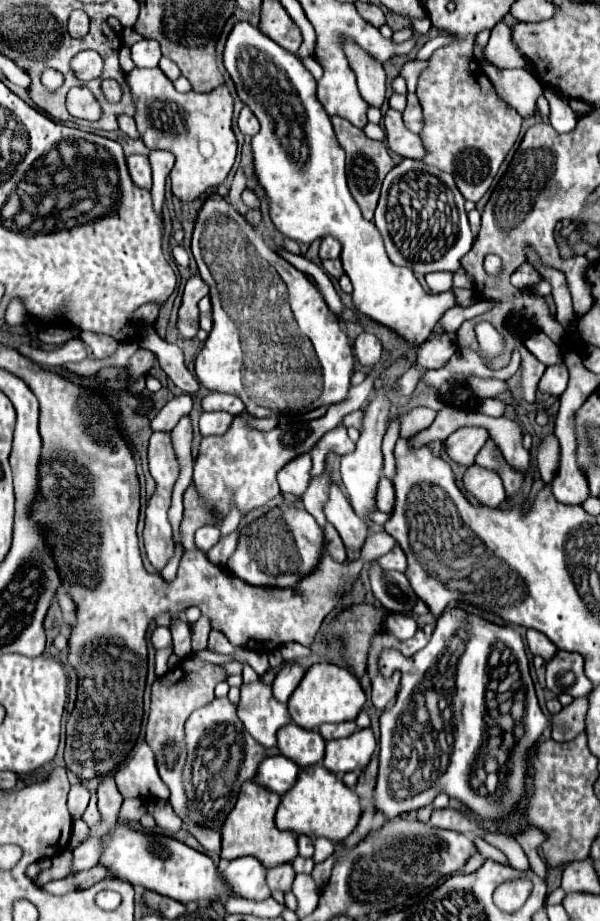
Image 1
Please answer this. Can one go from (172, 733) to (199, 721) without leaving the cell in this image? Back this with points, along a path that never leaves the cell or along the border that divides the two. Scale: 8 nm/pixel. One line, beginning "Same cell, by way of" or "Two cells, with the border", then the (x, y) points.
Two cells, with the border (187, 721), (185, 724), (187, 761), (185, 766), (183, 766), (183, 784), (187, 795), (188, 811)

